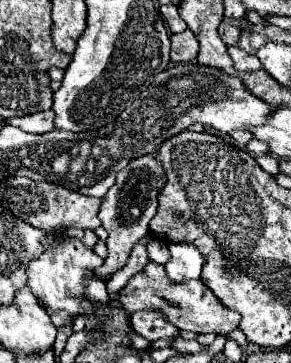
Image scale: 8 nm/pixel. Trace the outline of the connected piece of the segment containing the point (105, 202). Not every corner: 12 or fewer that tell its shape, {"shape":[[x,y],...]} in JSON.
{"shape":[[156,153],[130,161],[98,213],[110,253],[98,275],[124,267],[148,233],[166,185]]}

